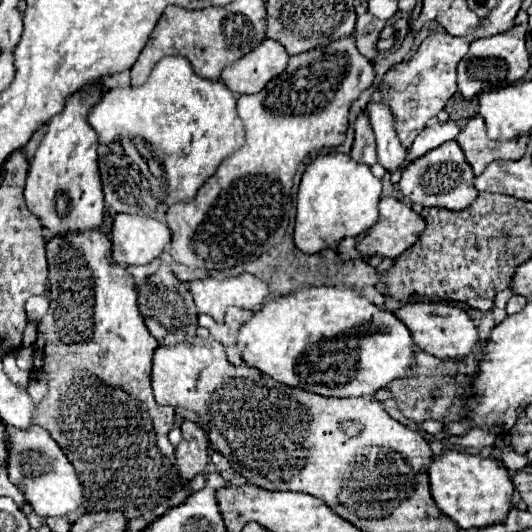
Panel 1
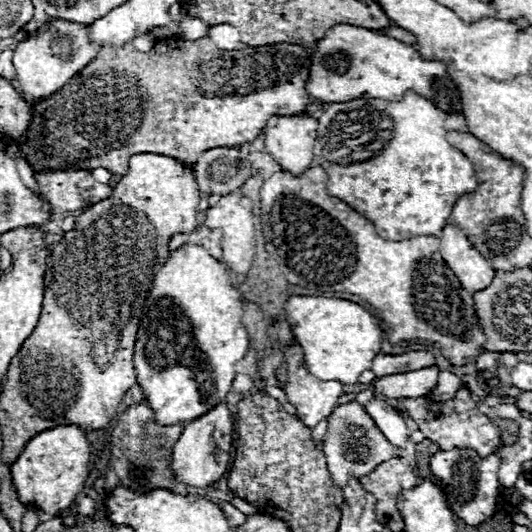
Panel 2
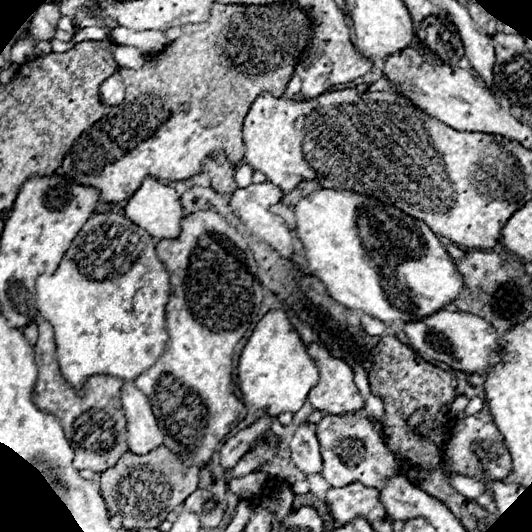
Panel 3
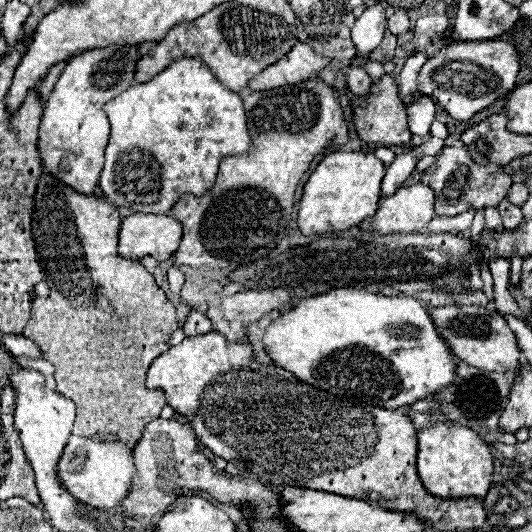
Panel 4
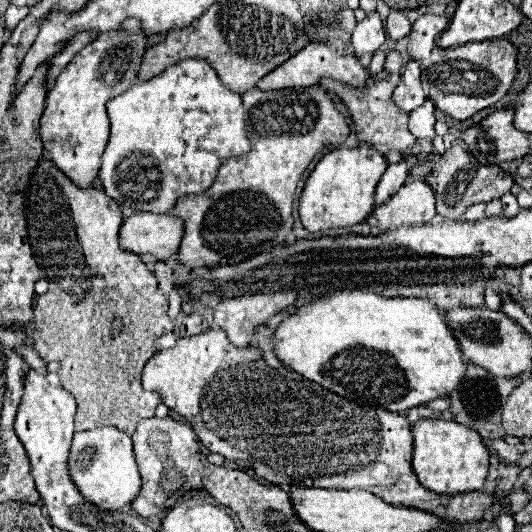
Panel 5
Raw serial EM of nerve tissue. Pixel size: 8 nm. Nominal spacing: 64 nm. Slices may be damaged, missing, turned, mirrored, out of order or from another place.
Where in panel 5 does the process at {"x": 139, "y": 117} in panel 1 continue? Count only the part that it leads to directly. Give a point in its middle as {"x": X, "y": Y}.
{"x": 170, "y": 136}

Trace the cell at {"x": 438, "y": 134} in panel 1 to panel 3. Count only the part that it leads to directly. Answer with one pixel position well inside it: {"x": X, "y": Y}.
{"x": 306, "y": 455}

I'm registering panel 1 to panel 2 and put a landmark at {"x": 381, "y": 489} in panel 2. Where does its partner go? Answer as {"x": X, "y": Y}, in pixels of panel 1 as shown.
{"x": 490, "y": 154}

